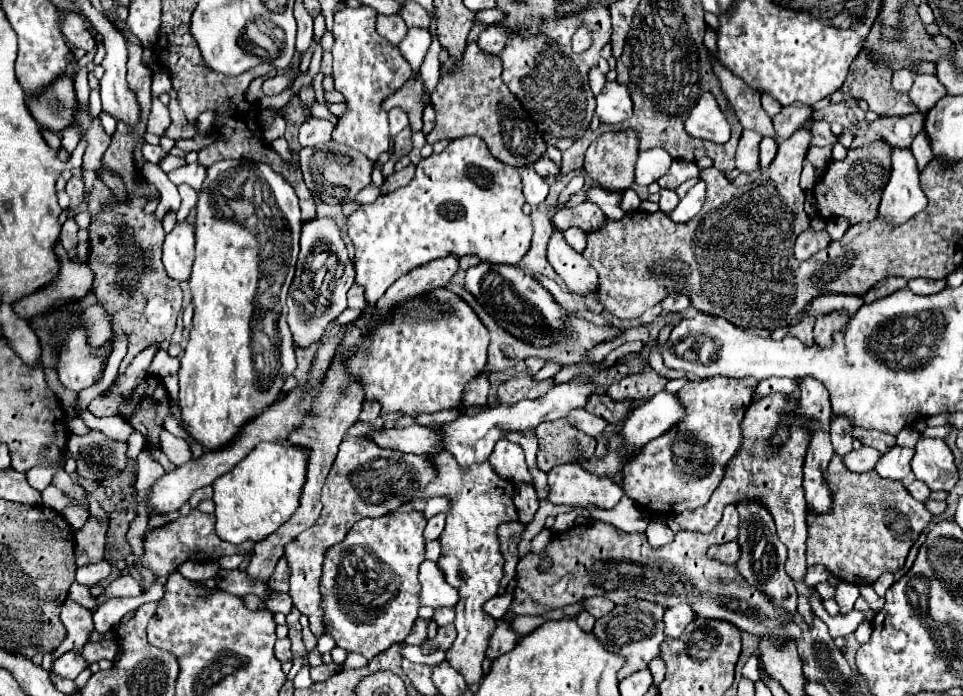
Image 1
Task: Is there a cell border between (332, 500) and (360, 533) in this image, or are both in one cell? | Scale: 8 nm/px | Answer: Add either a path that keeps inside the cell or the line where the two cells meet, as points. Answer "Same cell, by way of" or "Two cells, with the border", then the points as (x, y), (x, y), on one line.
Two cells, with the border (321, 603), (320, 579), (326, 553), (333, 546), (345, 540), (349, 530), (359, 520), (364, 520), (366, 517), (378, 518), (393, 511)

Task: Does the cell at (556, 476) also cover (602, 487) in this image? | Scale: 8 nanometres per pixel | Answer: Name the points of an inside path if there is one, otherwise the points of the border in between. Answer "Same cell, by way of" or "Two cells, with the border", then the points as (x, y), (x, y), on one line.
Same cell, by way of (579, 482)

